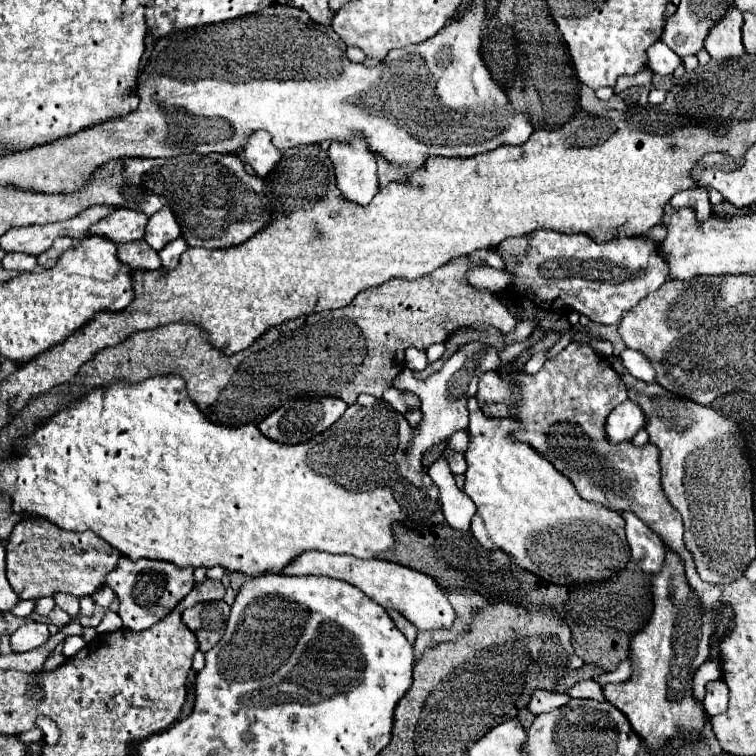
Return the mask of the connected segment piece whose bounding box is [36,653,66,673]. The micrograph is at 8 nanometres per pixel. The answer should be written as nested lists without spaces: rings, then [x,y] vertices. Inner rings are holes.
[[[54,653],[54,655],[50,655],[48,659],[46,659],[46,663],[42,665],[42,669],[38,669],[36,673],[44,673],[44,671],[52,671],[54,667],[60,667],[62,663],[66,661],[66,655],[64,653]]]

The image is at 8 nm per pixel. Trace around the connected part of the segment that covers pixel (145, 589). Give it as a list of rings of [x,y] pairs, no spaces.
[[[120,557],[114,571],[110,571],[104,579],[120,599],[120,619],[124,627],[130,631],[144,631],[160,621],[168,611],[176,607],[180,599],[184,599],[194,587],[194,567],[178,567],[168,561],[154,561],[154,559],[138,559],[136,563],[128,557]]]

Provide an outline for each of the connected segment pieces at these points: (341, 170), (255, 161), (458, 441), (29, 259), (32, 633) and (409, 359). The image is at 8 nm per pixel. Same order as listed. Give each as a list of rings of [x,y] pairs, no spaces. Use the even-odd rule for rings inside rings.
[[[356,135],[350,141],[332,141],[330,159],[336,169],[336,187],[340,193],[366,205],[378,193],[378,175],[376,175],[376,155],[370,151],[366,137]]]
[[[266,131],[252,133],[240,153],[242,159],[252,165],[258,177],[268,175],[276,167],[276,161],[282,157],[282,151],[270,143],[270,135]]]
[[[467,430],[456,431],[454,437],[450,437],[450,441],[448,441],[448,449],[452,449],[454,453],[464,453],[468,449]]]
[[[6,253],[2,259],[2,267],[12,269],[12,271],[34,271],[38,269],[36,257],[34,255],[24,255],[24,253]]]
[[[32,621],[22,625],[18,631],[10,635],[10,649],[14,653],[24,653],[24,651],[42,647],[44,643],[48,643],[48,639],[50,639],[48,627],[40,621]]]
[[[410,347],[406,351],[406,367],[412,371],[422,371],[426,367],[426,353],[416,347]]]

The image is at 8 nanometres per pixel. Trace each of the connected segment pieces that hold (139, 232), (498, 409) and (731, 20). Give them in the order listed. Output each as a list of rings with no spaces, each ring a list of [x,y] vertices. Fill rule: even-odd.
[[[118,209],[108,219],[96,223],[90,229],[90,235],[102,235],[114,243],[128,243],[144,237],[148,215],[134,209]]]
[[[492,403],[492,405],[484,405],[484,413],[488,417],[510,417],[510,411],[504,403]]]
[[[730,7],[724,17],[708,31],[704,47],[712,59],[730,59],[744,53],[742,45],[742,11]]]

